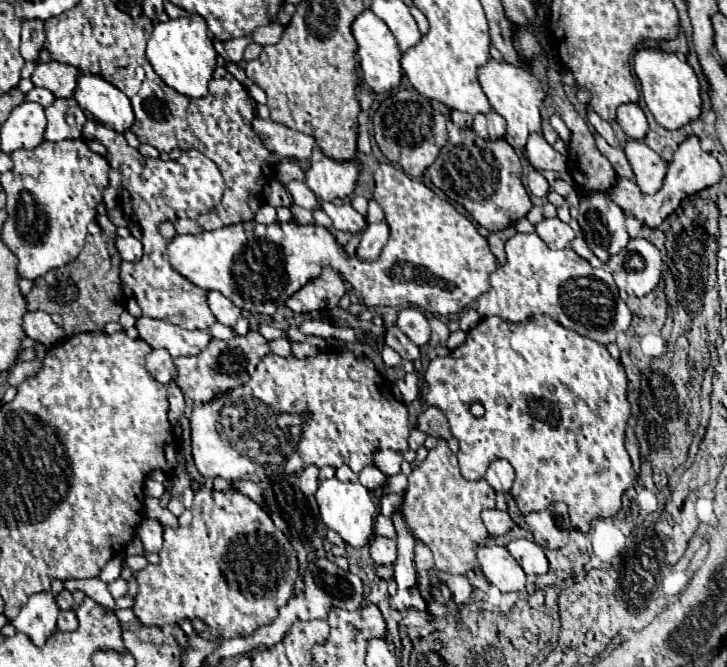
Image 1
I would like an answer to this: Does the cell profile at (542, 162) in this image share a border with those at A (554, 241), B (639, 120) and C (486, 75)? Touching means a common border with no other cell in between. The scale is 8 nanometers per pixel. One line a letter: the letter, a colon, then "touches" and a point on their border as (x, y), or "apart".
A: apart
B: apart
C: touches (528, 138)

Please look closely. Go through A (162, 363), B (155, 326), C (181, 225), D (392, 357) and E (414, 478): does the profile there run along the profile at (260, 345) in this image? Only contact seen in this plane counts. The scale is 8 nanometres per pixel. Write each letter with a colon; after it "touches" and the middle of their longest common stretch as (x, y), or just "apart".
A: touches (174, 368)
B: touches (194, 354)
C: apart
D: apart
E: apart

